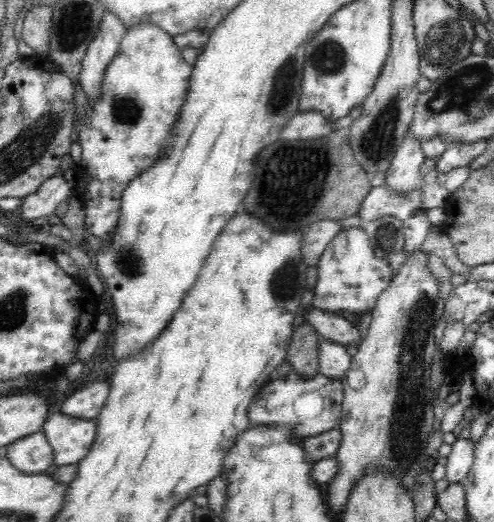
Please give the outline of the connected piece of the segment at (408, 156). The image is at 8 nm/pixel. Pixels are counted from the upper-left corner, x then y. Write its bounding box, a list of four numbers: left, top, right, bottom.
[385,131,426,193]

